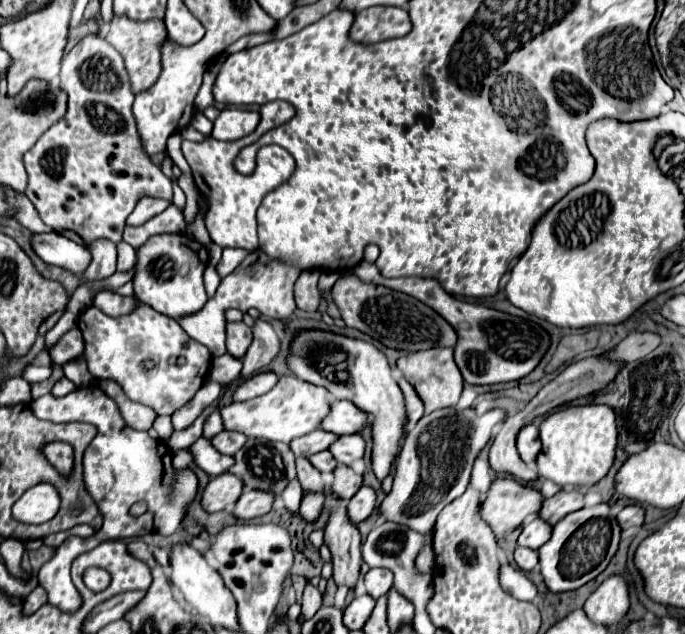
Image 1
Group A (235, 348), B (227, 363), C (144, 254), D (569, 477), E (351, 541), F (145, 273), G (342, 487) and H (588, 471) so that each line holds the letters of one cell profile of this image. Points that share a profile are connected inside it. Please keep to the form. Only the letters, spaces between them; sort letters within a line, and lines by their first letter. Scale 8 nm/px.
A
B
C F
D H
E
G

